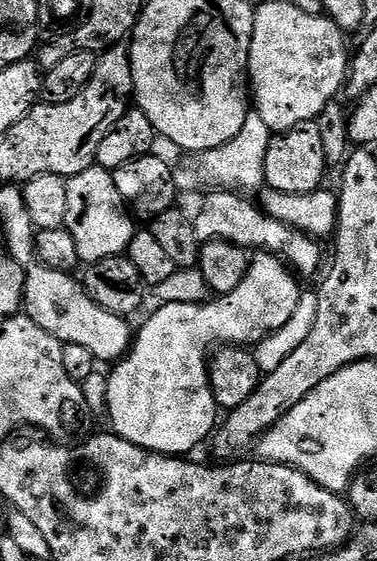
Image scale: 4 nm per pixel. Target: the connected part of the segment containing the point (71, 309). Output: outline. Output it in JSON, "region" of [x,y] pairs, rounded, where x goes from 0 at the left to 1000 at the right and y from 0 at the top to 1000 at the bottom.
{"region":[[[111,472],[69,478],[72,499],[61,517],[66,560],[119,594],[151,601],[159,611],[215,615],[247,629],[257,643],[273,640],[284,651],[302,649],[326,638],[347,622],[353,610],[353,583],[324,561],[302,561],[268,544],[257,544],[231,528],[231,517],[196,488],[175,483],[143,483]]]}

